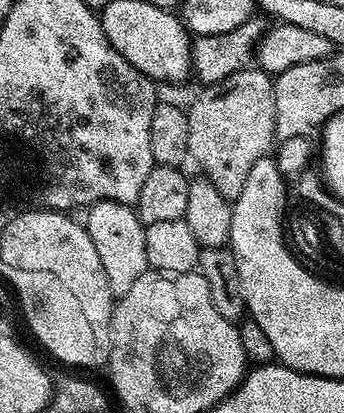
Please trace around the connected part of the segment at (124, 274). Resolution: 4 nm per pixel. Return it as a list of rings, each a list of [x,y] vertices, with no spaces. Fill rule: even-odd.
[[[98,201],[87,208],[86,215],[88,236],[94,241],[94,250],[102,260],[106,281],[110,281],[110,293],[113,297],[130,293],[134,281],[150,269],[146,257],[145,224],[136,215],[135,206],[118,201]]]

